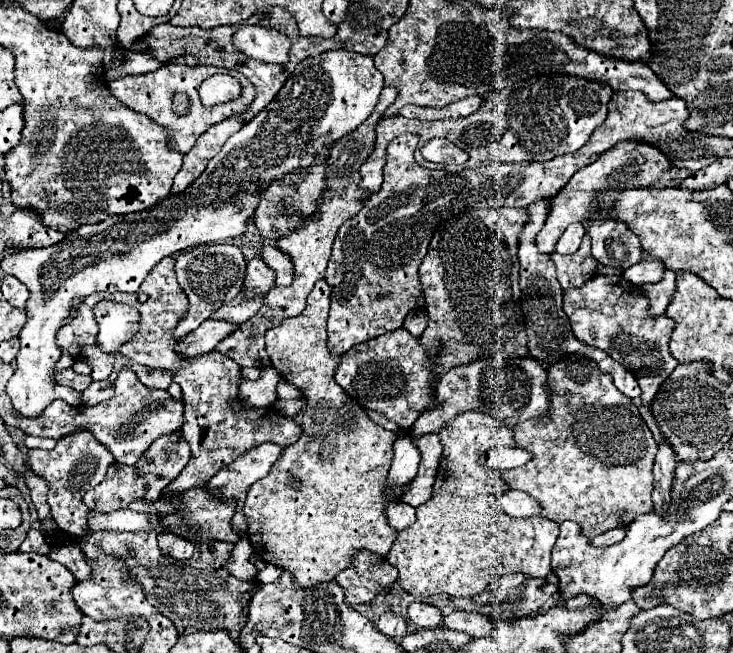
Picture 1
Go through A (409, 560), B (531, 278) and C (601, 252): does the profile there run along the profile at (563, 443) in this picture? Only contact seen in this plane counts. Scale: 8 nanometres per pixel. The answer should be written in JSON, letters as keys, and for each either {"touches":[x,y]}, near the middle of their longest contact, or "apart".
{"A":{"touches":[549,518]},"B":{"touches":[598,368]},"C":"apart"}

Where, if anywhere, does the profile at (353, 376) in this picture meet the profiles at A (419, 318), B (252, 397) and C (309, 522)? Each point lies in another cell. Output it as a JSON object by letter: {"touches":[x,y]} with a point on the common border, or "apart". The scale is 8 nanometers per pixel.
{"A":{"touches":[410,332]},"B":"apart","C":{"touches":[344,388]}}

